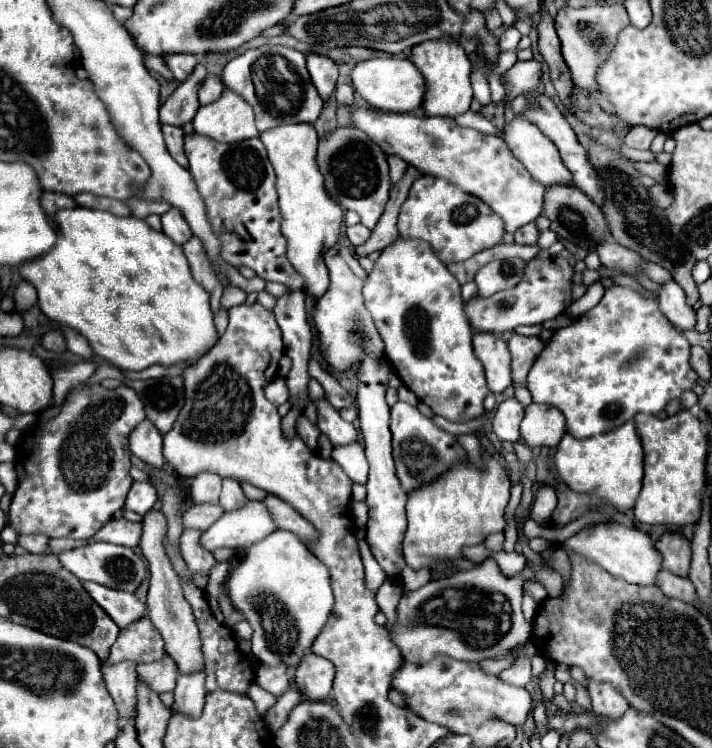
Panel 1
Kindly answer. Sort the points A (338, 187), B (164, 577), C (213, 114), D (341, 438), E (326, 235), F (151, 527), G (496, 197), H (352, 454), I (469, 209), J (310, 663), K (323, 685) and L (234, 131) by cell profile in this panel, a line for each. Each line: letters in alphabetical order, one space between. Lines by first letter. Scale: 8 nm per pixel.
A
B F
C L
D
E
G
H
I
J K

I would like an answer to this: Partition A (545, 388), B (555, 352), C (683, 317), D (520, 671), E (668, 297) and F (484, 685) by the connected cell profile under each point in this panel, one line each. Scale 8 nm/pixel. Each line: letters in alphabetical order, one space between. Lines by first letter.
A B
C E
D
F

